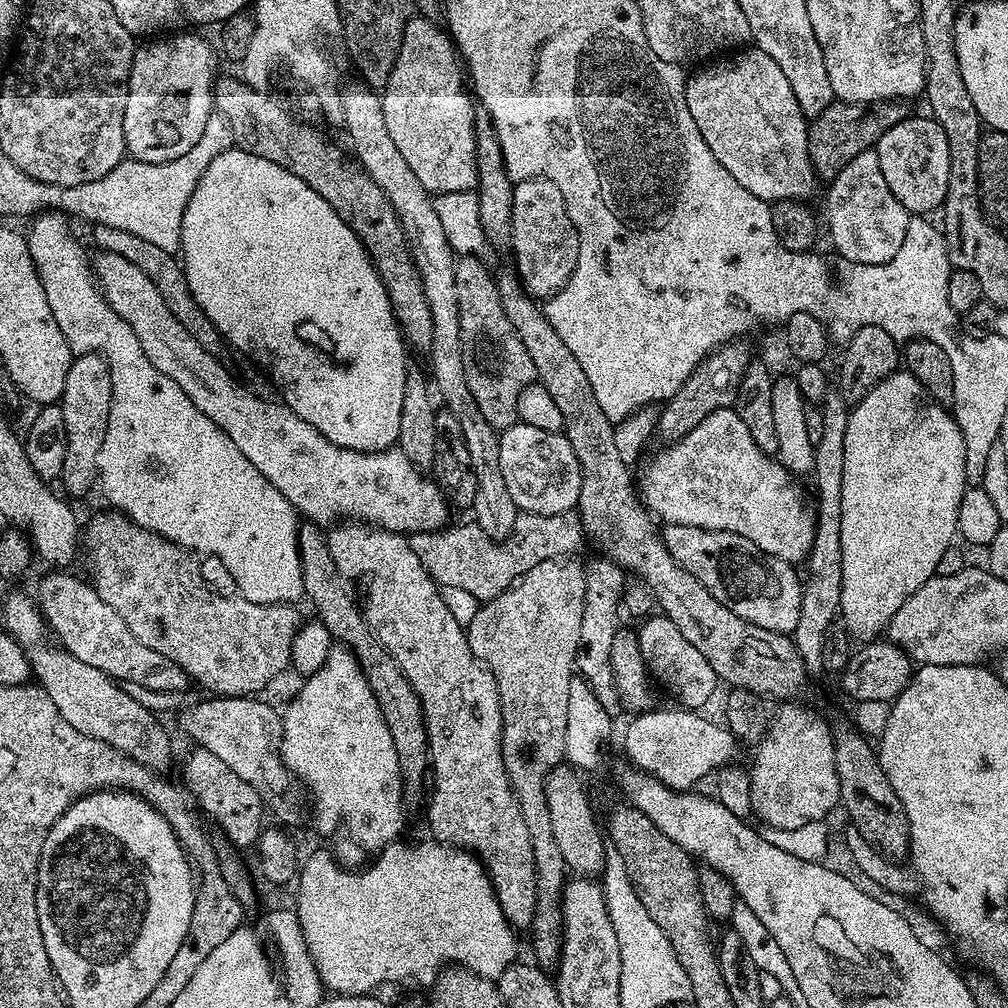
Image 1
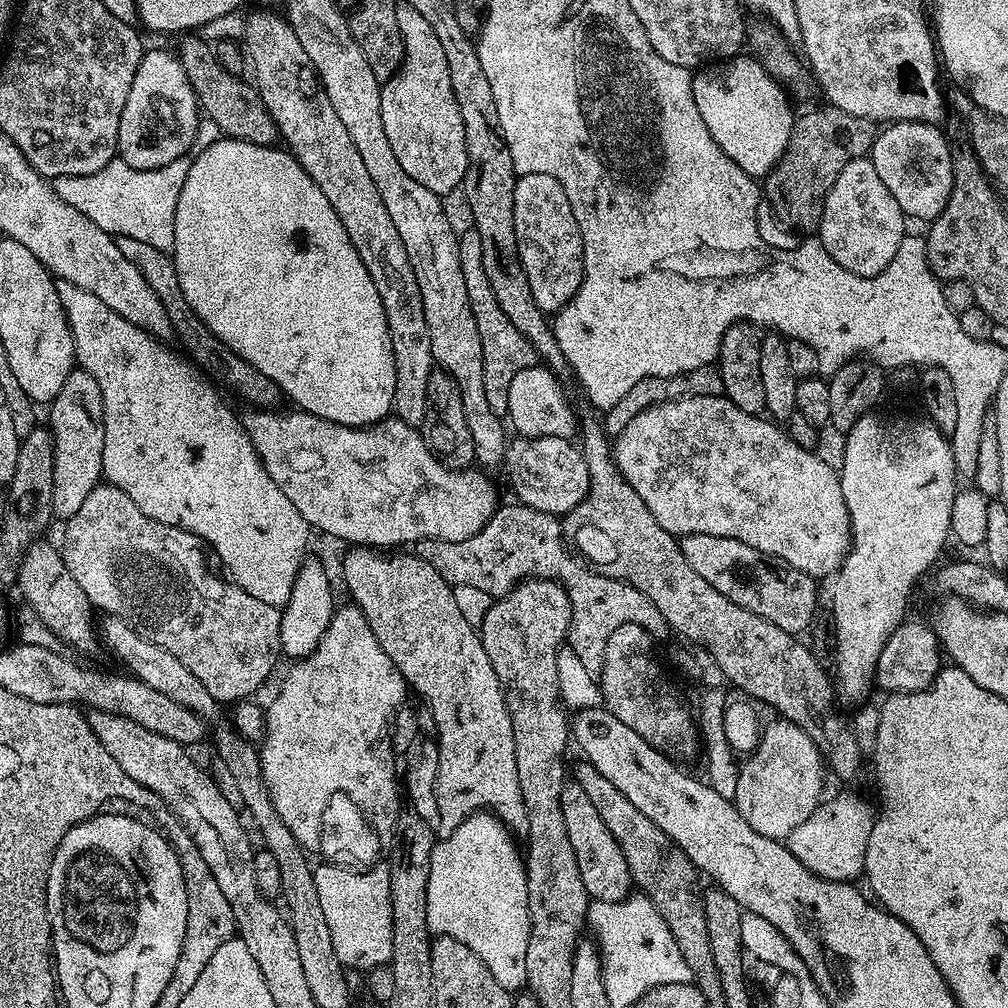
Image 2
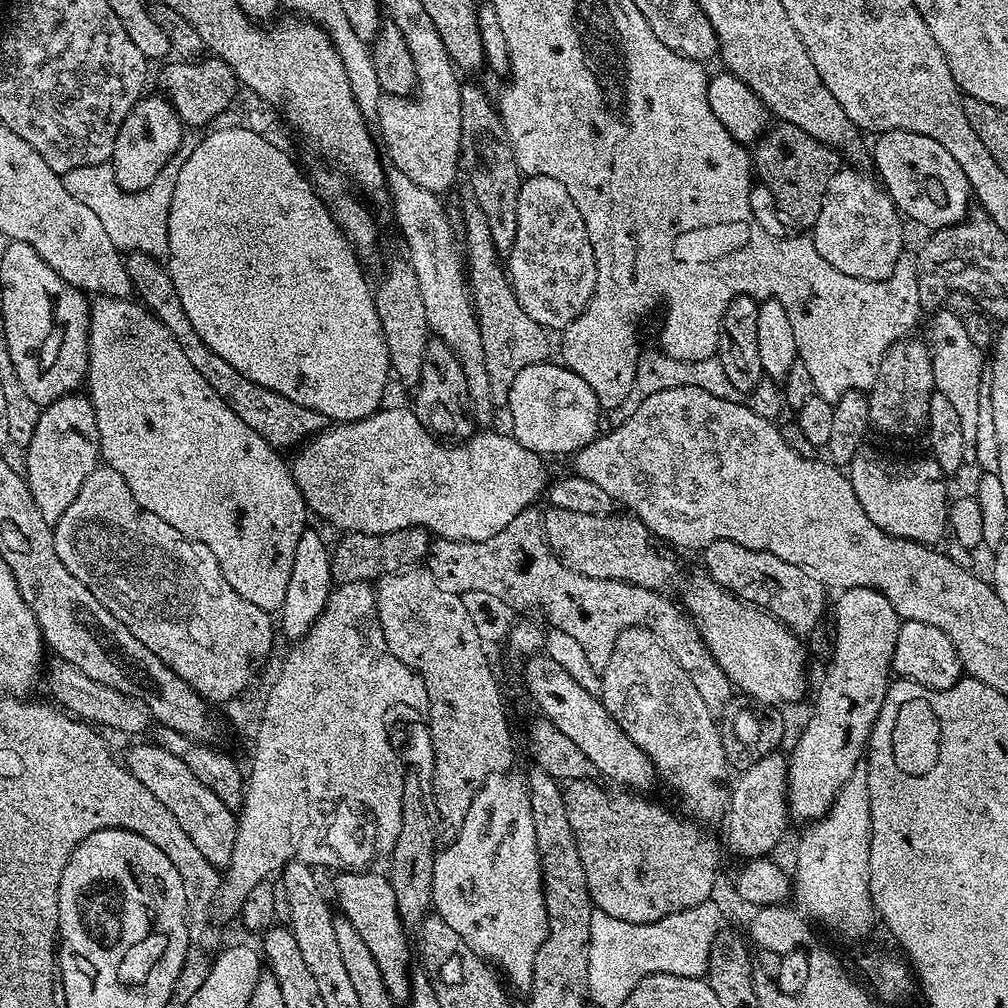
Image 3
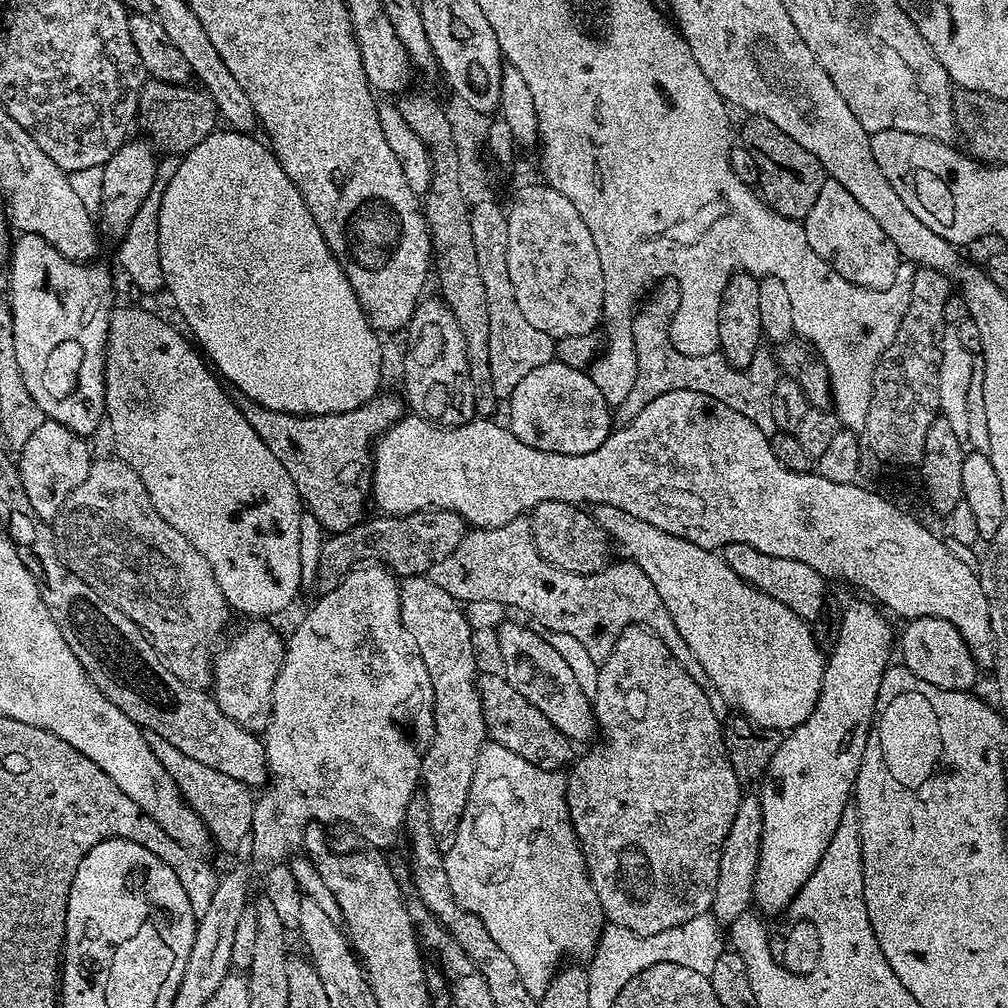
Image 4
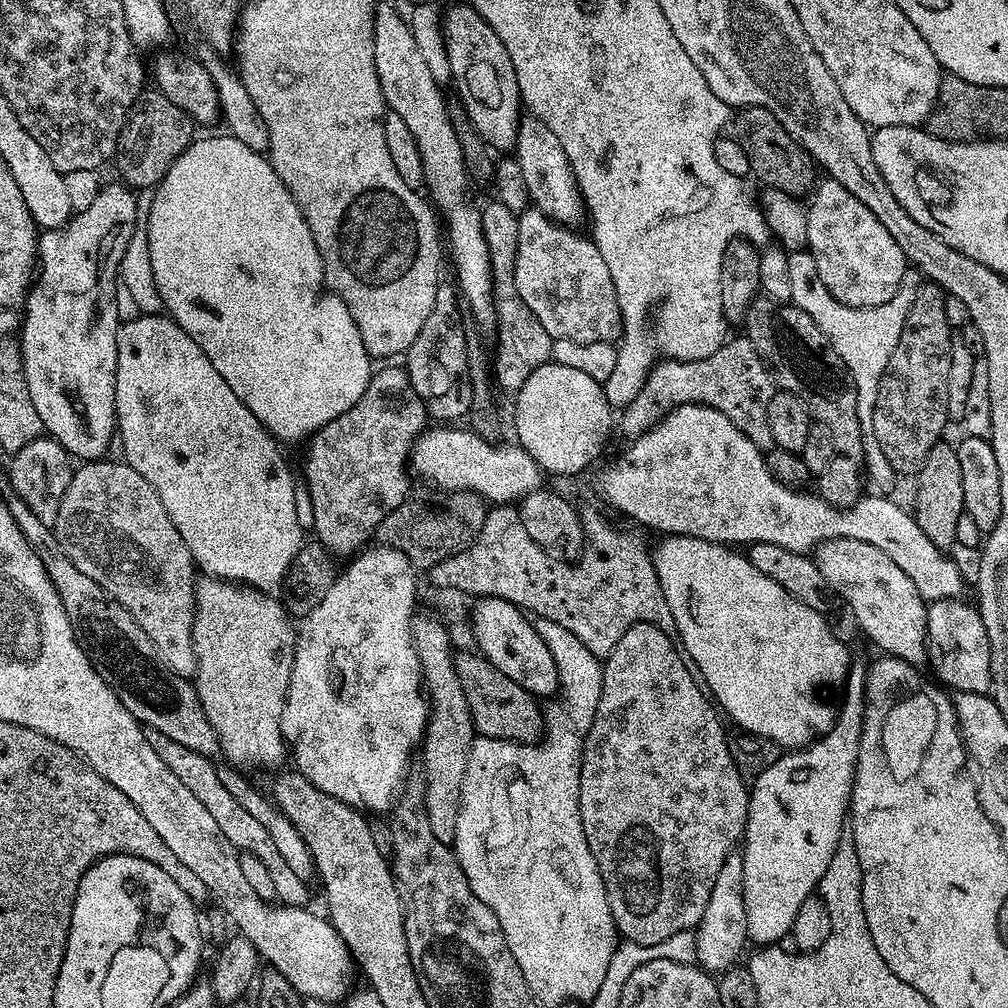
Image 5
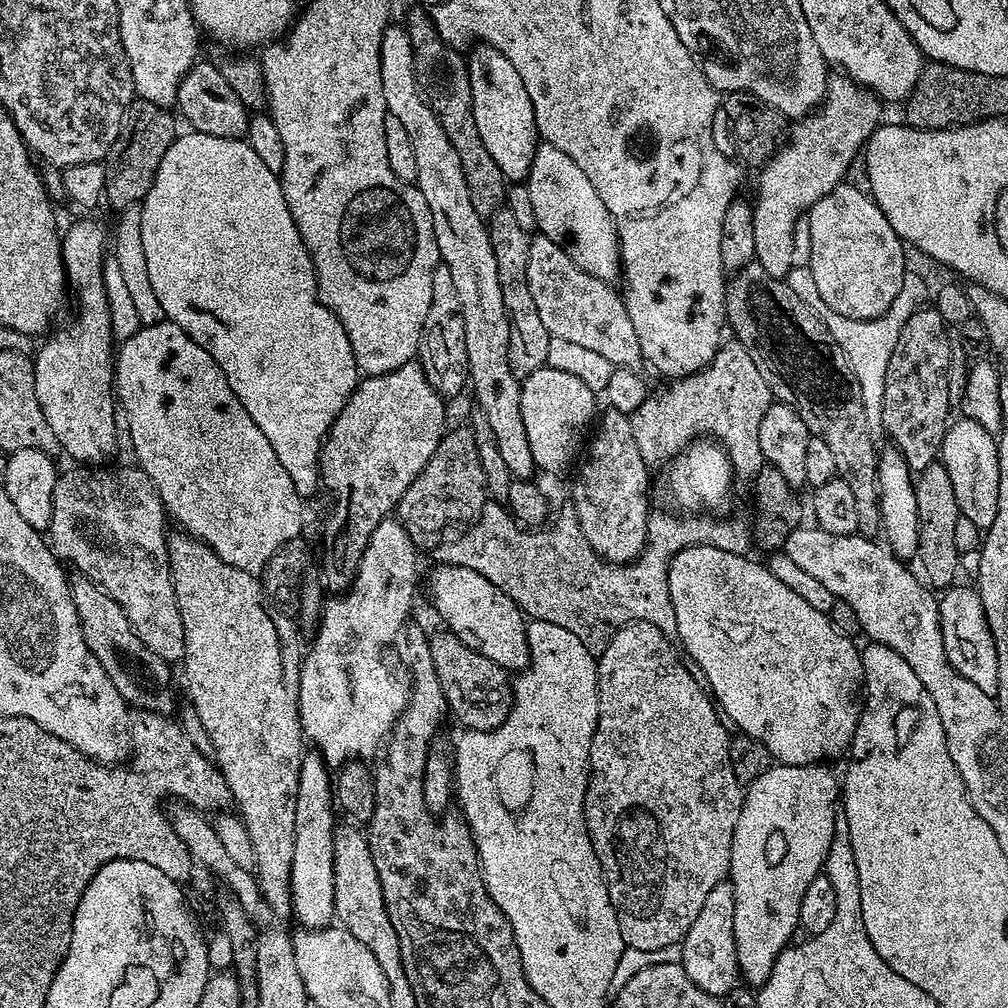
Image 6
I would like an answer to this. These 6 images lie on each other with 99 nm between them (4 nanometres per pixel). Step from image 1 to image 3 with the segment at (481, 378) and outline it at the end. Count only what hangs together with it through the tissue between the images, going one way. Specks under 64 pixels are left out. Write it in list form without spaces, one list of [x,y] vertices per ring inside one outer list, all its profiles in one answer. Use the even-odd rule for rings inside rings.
[[[475,206],[464,216],[464,240],[462,236],[462,256],[466,261],[466,283],[470,289],[472,307],[476,313],[476,321],[482,334],[482,350],[486,354],[486,374],[490,374],[490,398],[493,405],[507,405],[510,398],[510,386],[514,386],[514,378],[519,372],[526,370],[526,366],[545,363],[548,356],[549,333],[541,324],[534,322],[534,318],[526,318],[526,310],[518,306],[518,298],[512,293],[512,282],[502,265],[502,254],[494,246],[490,238],[490,226],[486,223],[486,214]]]

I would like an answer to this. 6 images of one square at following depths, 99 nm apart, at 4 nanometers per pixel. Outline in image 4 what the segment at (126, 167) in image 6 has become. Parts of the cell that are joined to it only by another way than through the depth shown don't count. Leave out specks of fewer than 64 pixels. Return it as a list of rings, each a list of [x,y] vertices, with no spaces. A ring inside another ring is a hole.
[[[145,79],[140,91],[138,124],[148,131],[146,134],[149,141],[159,151],[182,156],[206,137],[211,136],[217,129],[219,120],[214,100],[203,89],[188,84],[174,85],[161,80]]]

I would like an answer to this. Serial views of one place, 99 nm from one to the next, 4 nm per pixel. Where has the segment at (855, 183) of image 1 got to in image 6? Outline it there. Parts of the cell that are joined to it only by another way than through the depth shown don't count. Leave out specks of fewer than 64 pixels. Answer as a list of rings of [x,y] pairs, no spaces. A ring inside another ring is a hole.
[[[841,182],[837,188],[830,190],[828,194],[822,197],[813,208],[808,209],[806,215],[810,222],[810,258],[806,267],[814,274],[814,283],[818,285],[818,294],[822,294],[822,302],[826,302],[826,306],[830,306],[830,310],[834,310],[846,318],[873,320],[882,314],[886,314],[886,310],[890,310],[894,298],[898,298],[898,294],[902,290],[902,282],[906,271],[906,265],[904,265],[904,251],[906,251],[906,248],[900,236],[890,226],[890,222],[886,222],[886,214],[882,214],[882,210],[877,206],[871,195],[863,187],[860,188],[851,188],[848,182]]]

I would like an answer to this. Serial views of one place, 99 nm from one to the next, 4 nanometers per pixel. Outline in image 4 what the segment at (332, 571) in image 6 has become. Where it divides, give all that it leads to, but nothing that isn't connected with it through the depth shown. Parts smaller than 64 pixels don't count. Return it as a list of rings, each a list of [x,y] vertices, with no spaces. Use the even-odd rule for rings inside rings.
[[[384,390],[354,410],[325,416],[291,416],[266,410],[266,406],[241,395],[235,402],[246,422],[254,426],[254,434],[286,466],[307,511],[318,518],[325,533],[335,534],[349,532],[365,519],[364,503],[369,503],[372,490],[374,445],[386,429],[406,415],[405,401],[397,396]]]

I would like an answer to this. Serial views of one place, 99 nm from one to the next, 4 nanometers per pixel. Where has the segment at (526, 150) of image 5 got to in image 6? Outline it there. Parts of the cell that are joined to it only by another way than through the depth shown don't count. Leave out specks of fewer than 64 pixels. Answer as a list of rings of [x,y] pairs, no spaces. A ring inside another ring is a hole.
[[[537,143],[532,165],[526,181],[531,205],[534,206],[534,218],[539,235],[550,238],[582,270],[594,274],[594,278],[602,278],[609,282],[621,275],[620,240],[616,236],[616,224],[612,215],[606,210],[602,198],[598,198],[596,187],[586,178],[578,162],[566,154],[566,150],[558,150],[556,144]]]

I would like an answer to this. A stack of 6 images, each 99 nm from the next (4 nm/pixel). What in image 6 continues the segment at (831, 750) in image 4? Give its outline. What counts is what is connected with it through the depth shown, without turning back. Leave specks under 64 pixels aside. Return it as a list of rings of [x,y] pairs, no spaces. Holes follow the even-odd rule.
[[[777,763],[747,785],[728,867],[734,886],[734,946],[738,950],[738,966],[745,985],[759,986],[770,978],[778,954],[789,947],[791,936],[800,927],[798,909],[802,906],[806,886],[823,873],[830,842],[836,837],[838,801],[842,796],[841,781],[828,768],[831,767],[827,763],[806,766]]]

